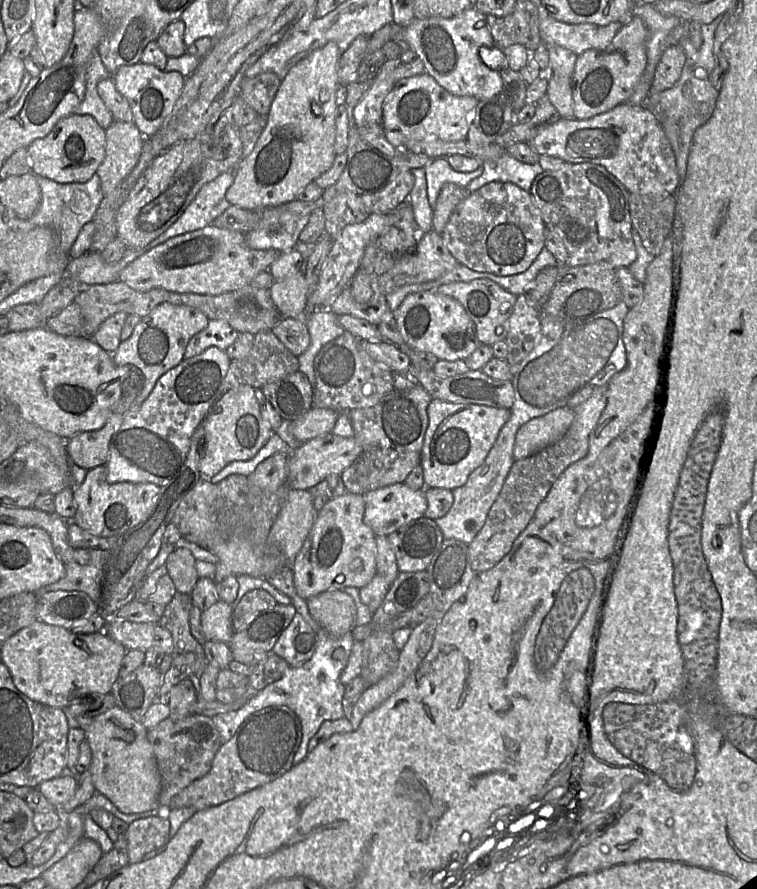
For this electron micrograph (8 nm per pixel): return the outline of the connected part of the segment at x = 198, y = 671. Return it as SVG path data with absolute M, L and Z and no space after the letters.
M177 592L165 607L159 624L171 633L175 654L186 652L196 654L194 674L200 676L206 669L208 661L203 645L191 633L189 614L193 606L191 595Z

